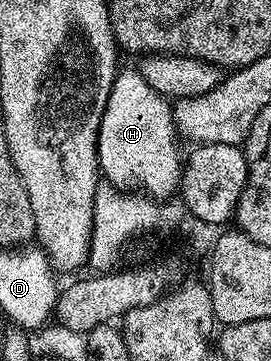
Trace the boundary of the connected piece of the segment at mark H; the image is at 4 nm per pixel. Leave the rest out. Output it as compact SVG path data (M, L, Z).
M119 70L98 134L98 170L104 179L122 189L145 189L154 197L177 192L184 166L184 151L178 148L178 139L171 100L156 93L144 81L141 70Z

